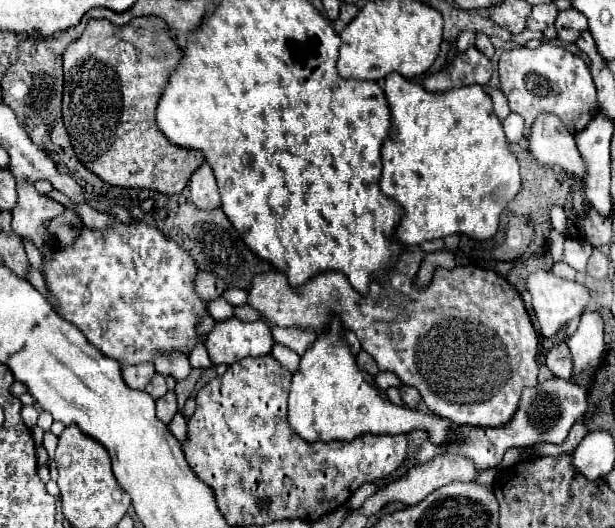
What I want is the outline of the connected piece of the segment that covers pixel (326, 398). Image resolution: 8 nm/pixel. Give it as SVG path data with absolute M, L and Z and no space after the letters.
M335 316L329 320L329 328L319 332L317 340L305 350L297 372L293 374L289 394L289 424L307 442L353 440L363 432L397 435L423 430L429 434L429 440L435 446L449 444L449 430L455 428L453 422L445 418L391 404L389 398L375 386L373 378L357 366L357 360L345 342L345 328Z

